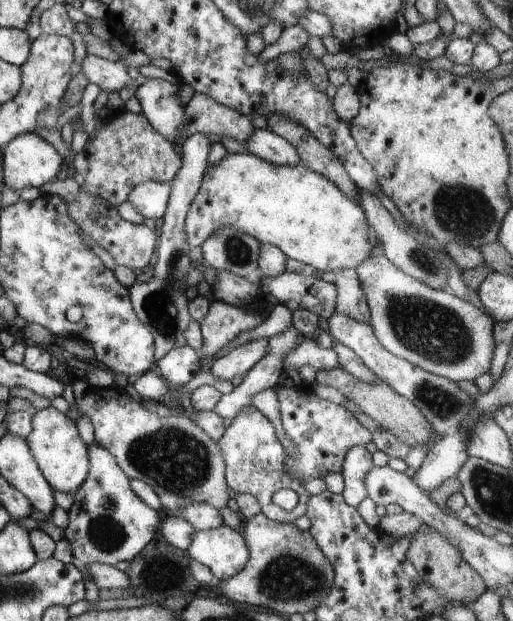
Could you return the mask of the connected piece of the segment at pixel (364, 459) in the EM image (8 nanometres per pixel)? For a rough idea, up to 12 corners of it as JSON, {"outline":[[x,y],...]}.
{"outline":[[354,445],[341,465],[341,495],[356,507],[368,498],[364,478],[372,466],[365,445]]}

